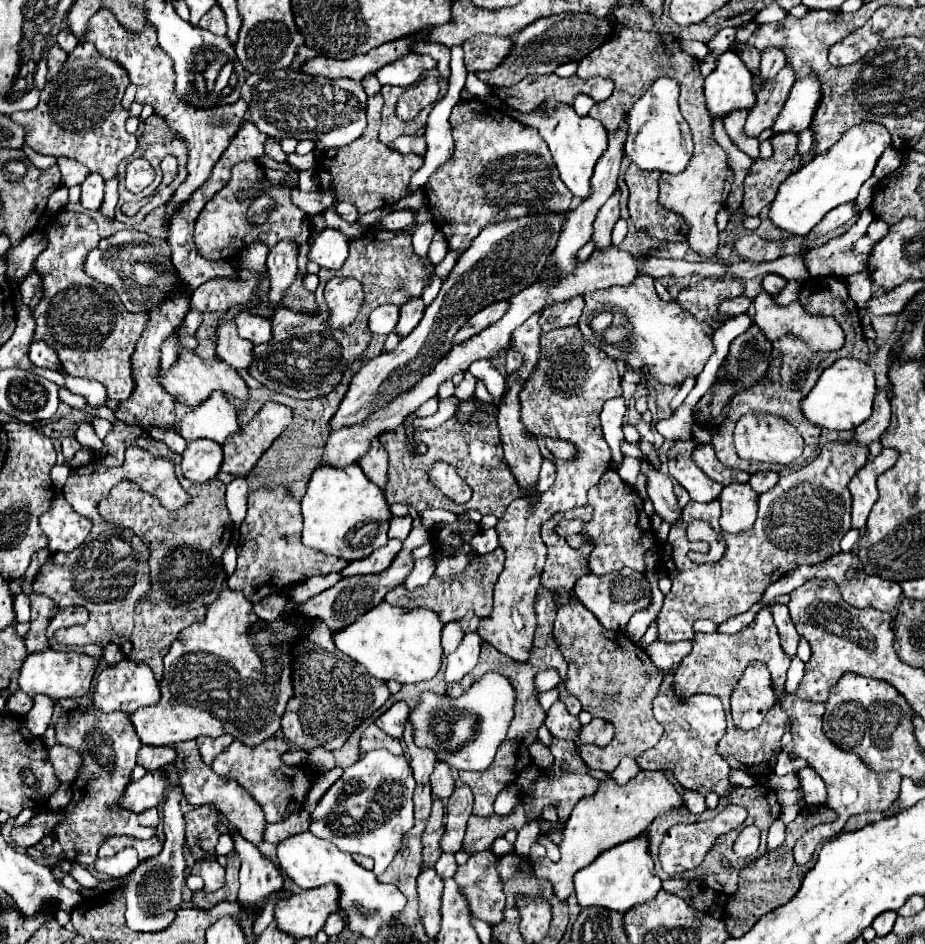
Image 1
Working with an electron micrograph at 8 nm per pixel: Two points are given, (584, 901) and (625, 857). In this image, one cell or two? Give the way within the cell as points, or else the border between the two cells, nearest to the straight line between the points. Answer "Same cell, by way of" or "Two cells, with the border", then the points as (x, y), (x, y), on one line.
Same cell, by way of (629, 871)

